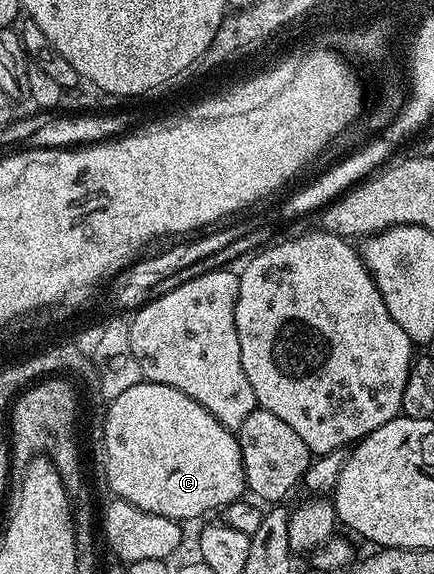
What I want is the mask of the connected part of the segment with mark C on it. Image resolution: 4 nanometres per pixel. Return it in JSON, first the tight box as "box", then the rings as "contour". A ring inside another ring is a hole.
{"box":[103,381,247,521],"contour":[[[144,381],[125,389],[125,393],[121,393],[116,399],[110,400],[108,407],[111,408],[108,409],[107,420],[103,423],[103,447],[107,450],[107,483],[111,486],[112,496],[115,499],[124,499],[137,509],[161,517],[169,517],[176,521],[195,519],[198,515],[209,514],[210,511],[216,510],[218,512],[241,499],[247,486],[247,478],[243,472],[241,449],[236,432],[232,428],[221,425],[221,421],[217,421],[217,417],[213,417],[213,413],[209,413],[209,409],[197,405],[197,401],[193,401],[193,397],[185,397],[185,393],[181,393],[181,389],[173,389],[169,385]]]}

